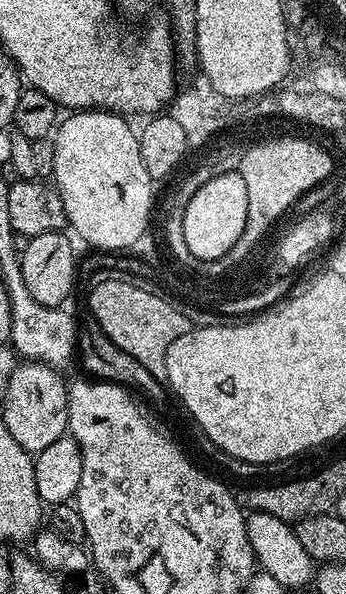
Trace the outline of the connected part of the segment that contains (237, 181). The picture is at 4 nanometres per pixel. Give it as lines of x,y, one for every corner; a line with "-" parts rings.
227,171
203,180
202,186
187,202
182,218
183,235
195,258
209,260
227,254
235,242
239,242
239,234
243,234
243,226
247,224
247,185
240,171

